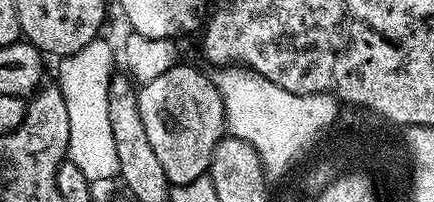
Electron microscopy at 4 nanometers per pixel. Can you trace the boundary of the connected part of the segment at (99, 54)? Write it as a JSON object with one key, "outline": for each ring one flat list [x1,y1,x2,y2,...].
{"outline":[[104,38,87,42,83,50,60,57,55,83,67,102,67,118,71,121,68,159,83,170,83,178,91,182,109,180,119,173,119,157,115,154,115,137,111,134,111,121,107,119,109,77,114,75,113,48]]}

